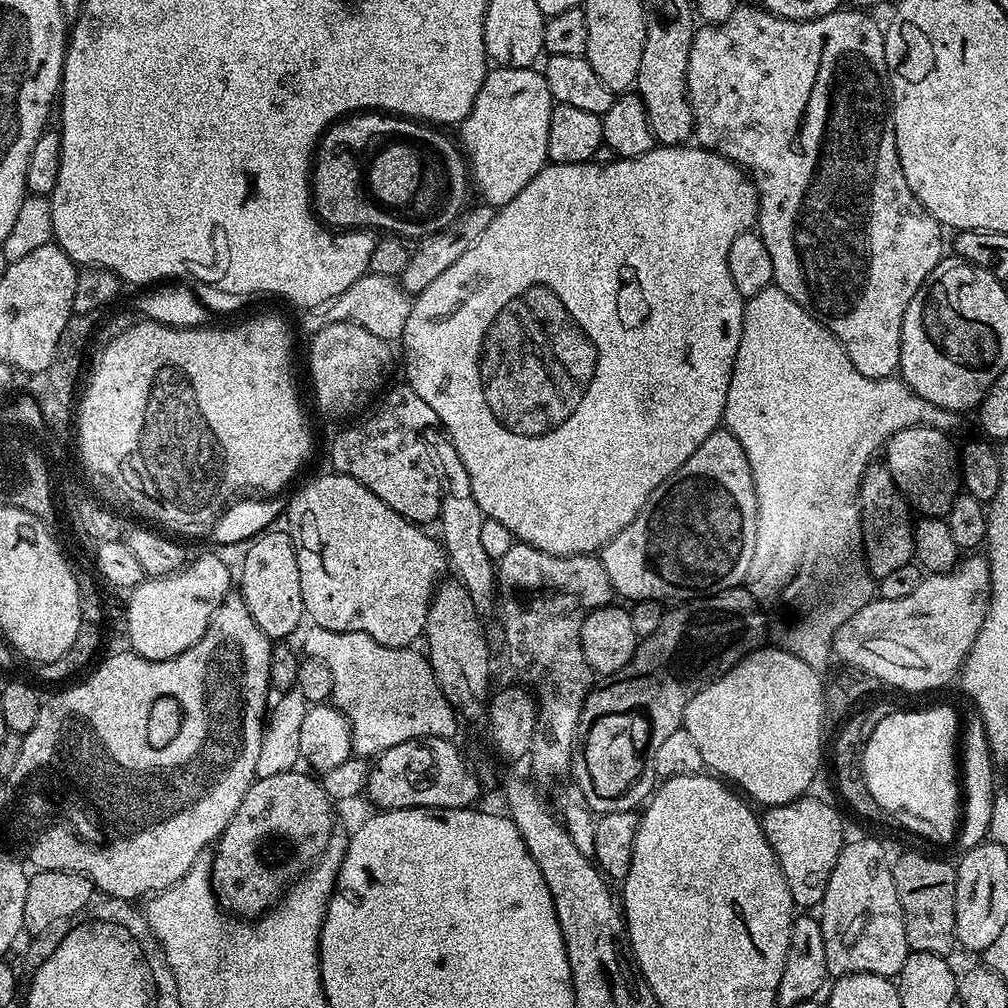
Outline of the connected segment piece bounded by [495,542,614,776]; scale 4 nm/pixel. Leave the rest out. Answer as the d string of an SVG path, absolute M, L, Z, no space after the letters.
M514 542L510 546L509 552L502 557L495 565L496 571L496 587L498 589L498 615L504 623L504 648L508 651L508 660L512 663L512 668L521 676L523 683L534 693L537 710L536 710L536 729L534 730L534 742L530 753L530 761L532 760L532 768L540 776L560 776L569 771L572 766L572 750L576 747L576 731L578 730L578 722L582 714L582 706L586 702L588 693L594 687L594 673L592 667L586 662L586 658L582 654L582 646L578 642L580 639L580 631L582 630L582 622L594 610L599 608L607 608L613 603L614 593L610 582L606 578L606 570L602 566L599 555L589 554L587 556L555 556L554 554L546 554L542 550L538 550L529 544Z

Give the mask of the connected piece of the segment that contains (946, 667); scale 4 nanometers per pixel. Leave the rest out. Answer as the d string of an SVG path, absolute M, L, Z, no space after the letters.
M965 555L948 572L925 575L918 590L906 598L874 598L862 606L834 634L835 659L870 674L881 685L889 684L904 692L932 692L959 677L970 646L974 646L974 638L982 630L991 593L987 555Z

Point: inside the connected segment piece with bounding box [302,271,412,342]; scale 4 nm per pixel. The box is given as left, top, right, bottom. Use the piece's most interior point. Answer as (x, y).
(378, 303)

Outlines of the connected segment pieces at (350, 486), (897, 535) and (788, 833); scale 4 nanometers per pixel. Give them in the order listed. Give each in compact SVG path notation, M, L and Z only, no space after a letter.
M331 475L314 477L309 484L302 485L293 494L292 501L290 498L286 504L286 519L288 518L286 531L291 534L298 554L298 578L302 578L302 602L307 619L309 621L312 619L311 623L317 628L370 634L370 638L374 638L374 642L382 642L382 646L407 648L415 645L417 643L415 640L419 641L424 635L432 595L435 594L441 581L445 579L444 571L448 572L450 568L444 545L435 535L427 536L424 533L427 531L421 525L413 524L412 521L402 518L402 514L390 510L390 506L386 506L386 502L382 502L382 498L378 498L378 494L370 494L370 490L366 490L366 486L362 486L362 482L349 476Z
M883 463L868 465L860 483L860 530L864 533L864 559L868 571L879 578L898 570L898 566L913 563L912 547L913 517L908 517L910 505L899 486L894 482L890 470Z
M802 795L789 804L771 805L762 816L766 842L774 850L778 866L782 866L792 903L800 910L820 905L826 882L830 882L830 870L834 870L834 862L838 862L838 854L846 843L843 818L826 801L812 795Z

